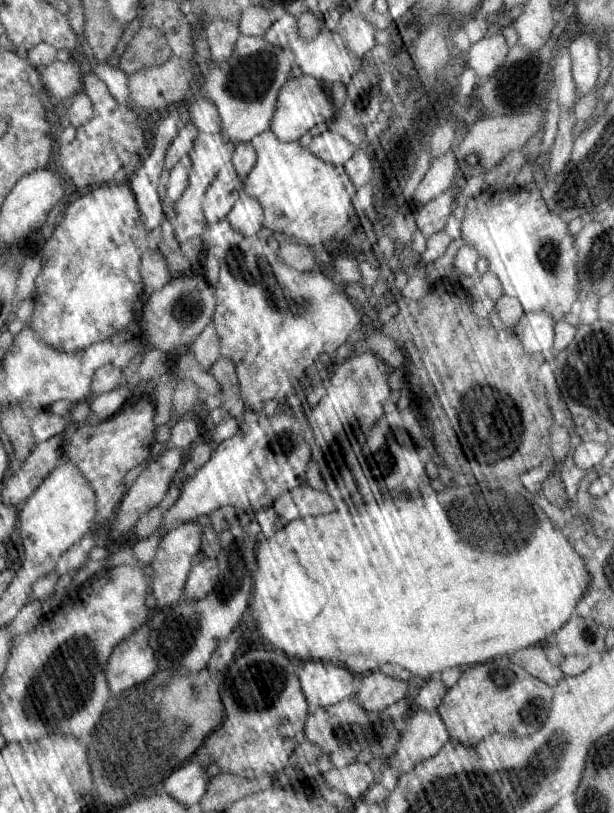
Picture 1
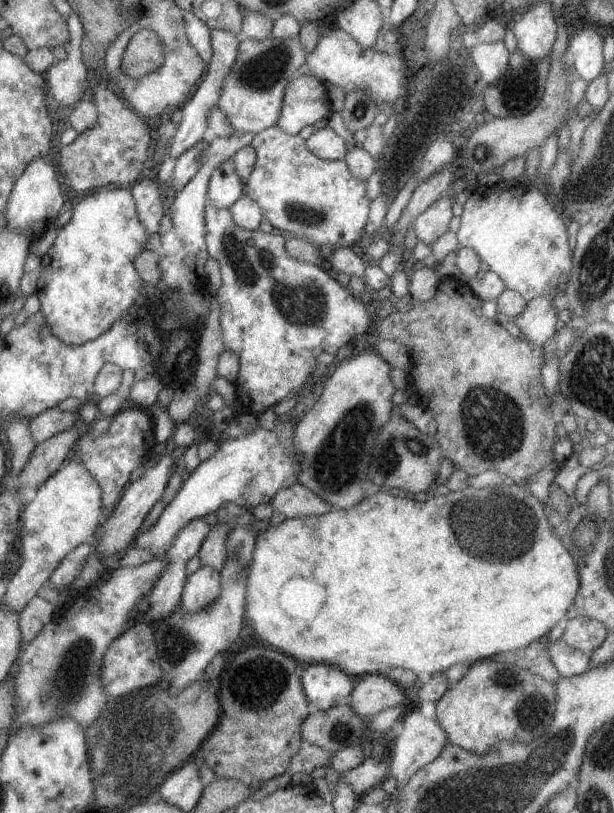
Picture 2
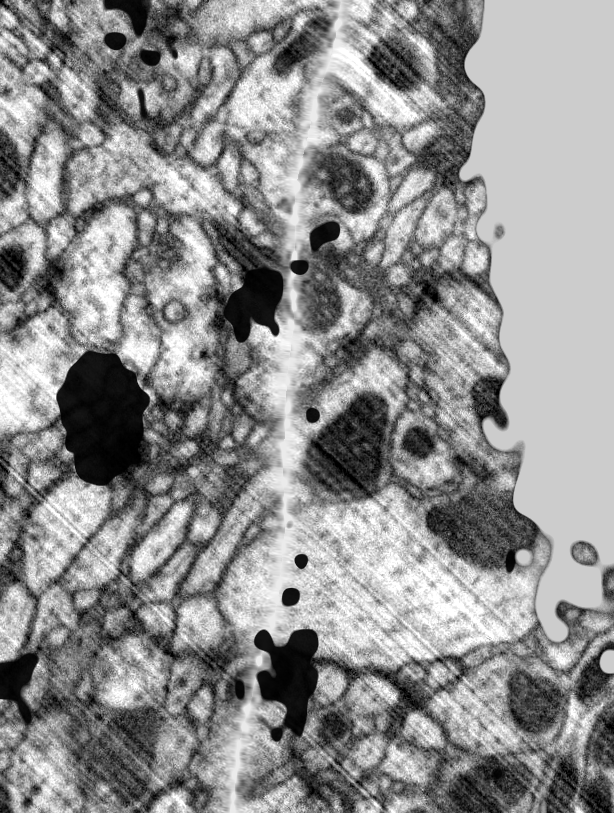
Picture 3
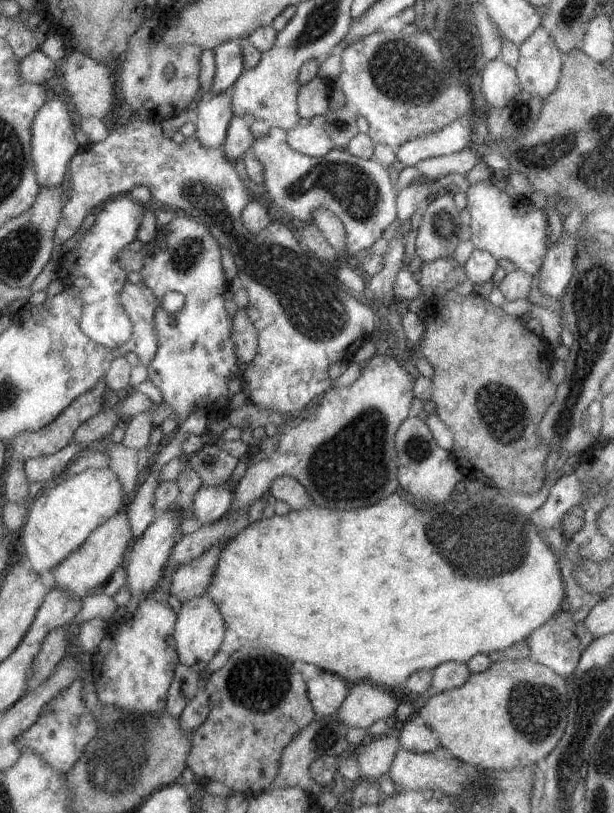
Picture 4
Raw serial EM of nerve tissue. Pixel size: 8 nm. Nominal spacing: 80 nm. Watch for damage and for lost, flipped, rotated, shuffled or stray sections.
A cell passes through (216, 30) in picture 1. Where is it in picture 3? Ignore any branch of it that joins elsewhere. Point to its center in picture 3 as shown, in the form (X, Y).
(224, 73)

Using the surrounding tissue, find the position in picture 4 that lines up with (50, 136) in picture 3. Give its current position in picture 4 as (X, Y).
(51, 128)

